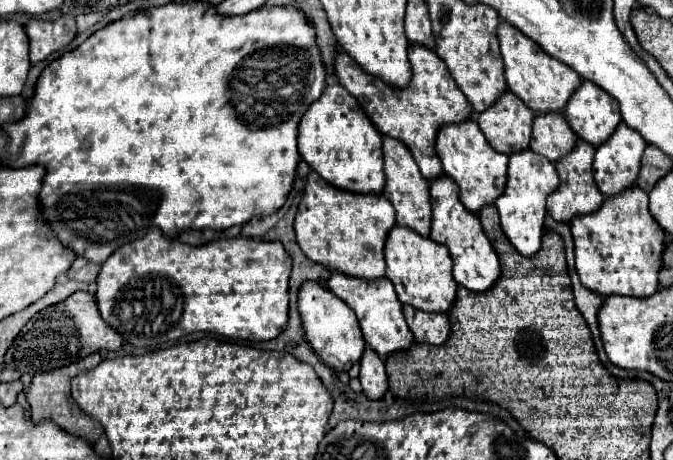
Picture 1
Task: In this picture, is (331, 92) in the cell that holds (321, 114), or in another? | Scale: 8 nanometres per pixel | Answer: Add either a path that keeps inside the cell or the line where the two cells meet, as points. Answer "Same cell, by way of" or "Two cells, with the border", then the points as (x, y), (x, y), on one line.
Same cell, by way of (326, 103)

